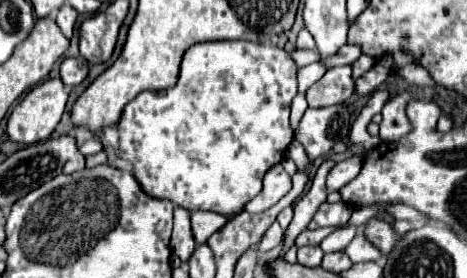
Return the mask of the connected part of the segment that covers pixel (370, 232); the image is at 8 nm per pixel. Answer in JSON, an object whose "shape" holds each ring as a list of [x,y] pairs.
{"shape":[[[371,218],[367,220],[367,224],[363,226],[363,236],[381,250],[381,254],[389,254],[391,246],[395,246],[397,242],[397,234],[391,230],[391,224],[379,220],[379,218]]]}

